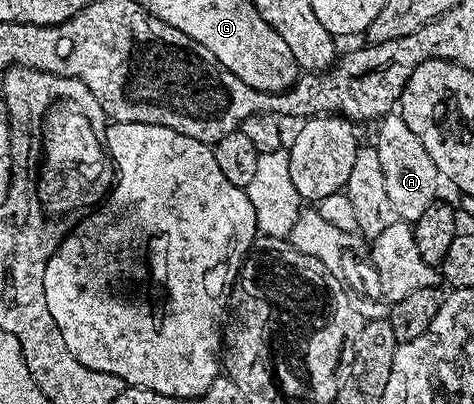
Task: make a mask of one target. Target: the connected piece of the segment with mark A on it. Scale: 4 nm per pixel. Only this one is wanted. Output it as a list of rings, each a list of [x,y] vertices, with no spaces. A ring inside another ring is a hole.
[[[391,113],[381,120],[378,129],[376,146],[380,157],[380,169],[384,169],[384,185],[388,189],[388,197],[392,200],[392,209],[396,209],[399,220],[411,225],[439,198],[438,183],[440,176],[432,157],[428,157],[428,149],[420,145],[420,137],[408,129],[401,114]]]

